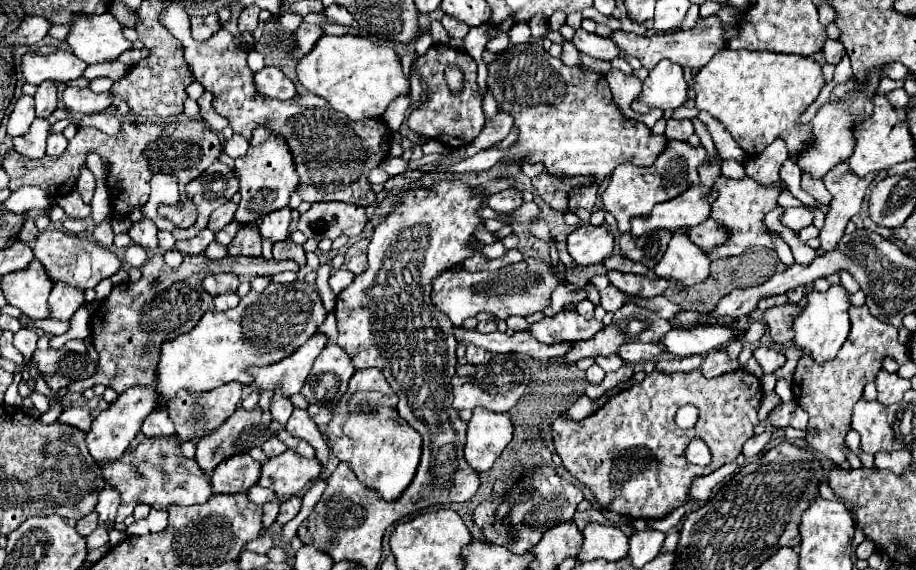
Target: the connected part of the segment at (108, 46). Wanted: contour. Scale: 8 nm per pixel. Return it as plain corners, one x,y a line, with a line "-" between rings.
110,11
104,15
76,15
66,41
88,65
116,61
124,51
132,49
132,41
124,37
122,25

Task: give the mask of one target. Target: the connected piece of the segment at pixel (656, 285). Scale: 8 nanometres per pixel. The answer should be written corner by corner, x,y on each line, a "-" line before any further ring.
608,271
608,279
614,287
618,287
628,297
658,297
668,289
668,279
656,275
632,275
620,271

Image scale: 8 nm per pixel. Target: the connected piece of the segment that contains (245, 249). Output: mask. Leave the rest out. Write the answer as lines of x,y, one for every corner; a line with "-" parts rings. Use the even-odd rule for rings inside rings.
242,227
238,231
238,235
232,239
232,243
228,245
228,251
232,257
236,255
246,255
246,257
260,257
262,255
262,247
260,247
260,233
256,229
248,229

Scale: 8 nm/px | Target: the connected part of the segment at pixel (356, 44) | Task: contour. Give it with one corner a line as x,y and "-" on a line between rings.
324,35
316,47
304,55
296,67
298,81
318,97
324,97
332,109
344,113
352,121
366,117
382,117
396,97
410,91
410,81
404,77
400,57
390,47
380,47
358,35

